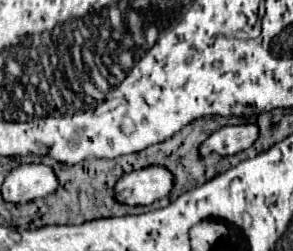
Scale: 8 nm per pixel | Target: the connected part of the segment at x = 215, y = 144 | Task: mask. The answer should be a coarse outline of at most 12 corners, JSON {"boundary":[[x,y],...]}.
{"boundary":[[254,124],[224,126],[200,144],[200,156],[232,156],[254,144]]}

